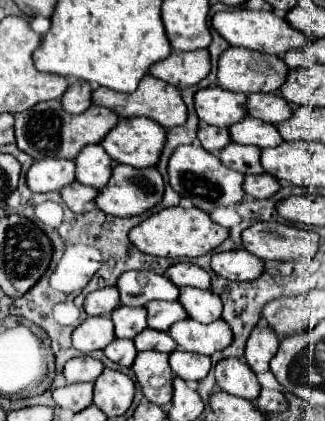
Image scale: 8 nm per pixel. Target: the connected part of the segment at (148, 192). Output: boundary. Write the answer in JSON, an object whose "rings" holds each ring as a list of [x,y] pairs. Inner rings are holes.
{"rings":[[[114,165],[114,173],[110,183],[100,191],[96,205],[114,217],[132,217],[132,215],[142,215],[154,205],[158,205],[164,197],[164,181],[162,175],[154,169],[134,169],[130,165]]]}

